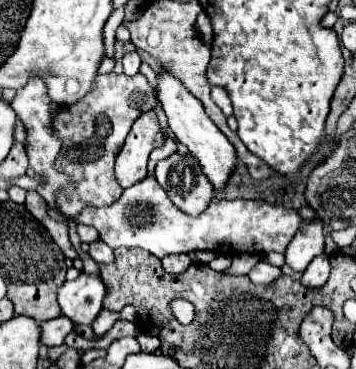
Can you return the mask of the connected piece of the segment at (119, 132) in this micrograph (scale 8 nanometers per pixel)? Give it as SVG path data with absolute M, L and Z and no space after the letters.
M141 73L135 77L97 75L91 93L87 95L87 99L81 101L81 105L83 107L75 103L63 109L67 121L71 123L63 123L61 113L53 119L53 131L63 143L55 167L57 171L63 171L69 177L69 185L57 193L57 207L69 217L79 215L79 211L87 205L107 207L119 199L123 189L113 175L115 157L121 151L133 121L141 113L155 109L157 97L153 95L153 87Z

